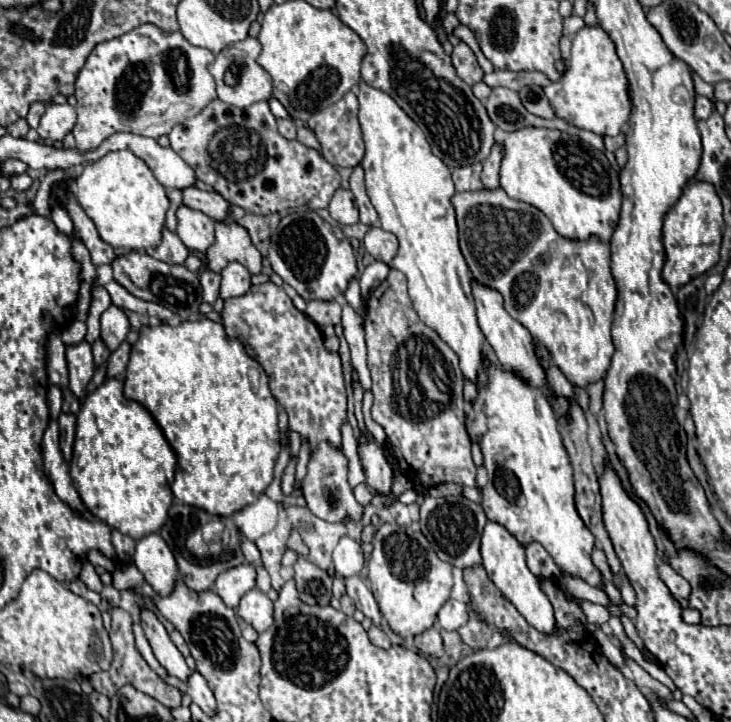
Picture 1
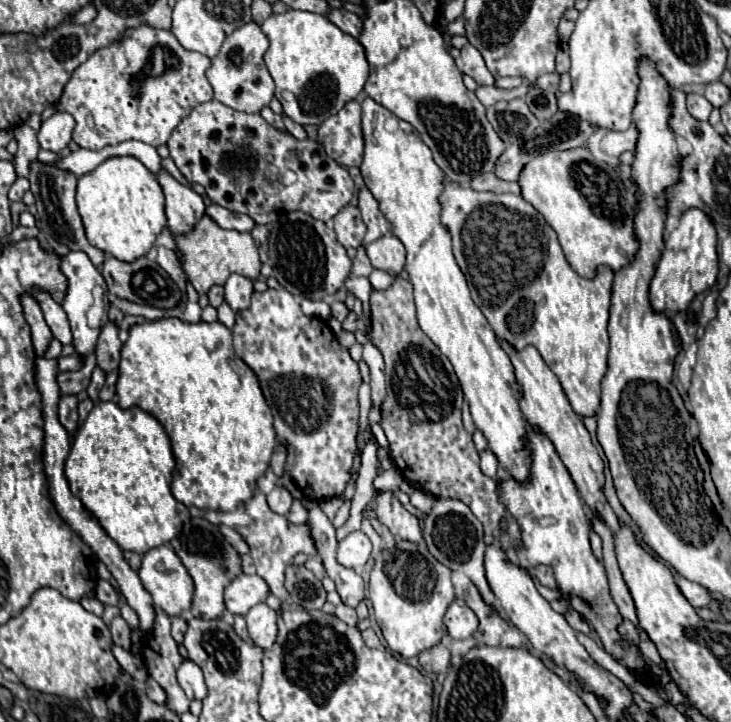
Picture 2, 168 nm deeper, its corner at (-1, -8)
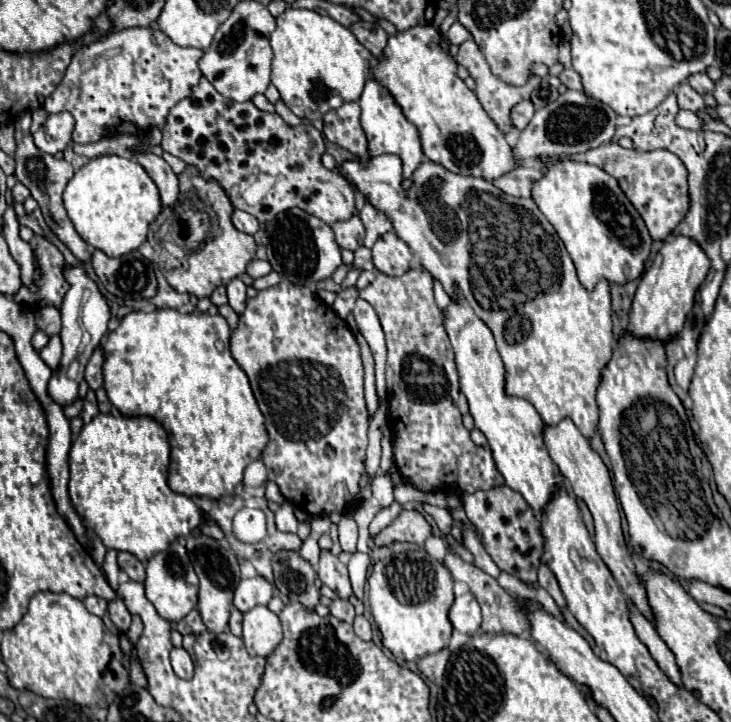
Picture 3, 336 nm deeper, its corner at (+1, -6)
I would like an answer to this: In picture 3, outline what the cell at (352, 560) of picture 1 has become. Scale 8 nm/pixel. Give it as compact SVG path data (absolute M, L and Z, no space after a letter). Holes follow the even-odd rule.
M348 516L340 518L340 522L338 522L338 542L340 542L340 548L344 552L348 552L348 554L356 552L358 528L356 528L354 518L348 518Z

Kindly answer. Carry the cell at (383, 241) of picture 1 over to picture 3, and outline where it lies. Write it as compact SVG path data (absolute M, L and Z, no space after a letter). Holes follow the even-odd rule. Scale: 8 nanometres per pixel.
M386 232L376 240L372 246L372 258L374 266L390 276L402 276L412 262L412 250L410 246L396 236L396 232Z

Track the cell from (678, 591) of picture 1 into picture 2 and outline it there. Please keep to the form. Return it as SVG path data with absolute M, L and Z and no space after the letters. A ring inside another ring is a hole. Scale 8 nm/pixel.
M680 578L676 584L678 584L680 592L686 596L686 600L688 600L694 608L710 606L710 602L714 600L712 594L710 594L704 586L700 586L700 584L696 584L696 582L690 582L690 580L686 580L686 578Z

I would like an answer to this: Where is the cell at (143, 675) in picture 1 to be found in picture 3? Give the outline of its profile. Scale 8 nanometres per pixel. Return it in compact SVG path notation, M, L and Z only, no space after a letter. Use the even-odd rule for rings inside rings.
M116 598L114 602L108 604L108 612L110 612L110 620L118 628L118 632L126 632L130 626L130 614L128 614L124 602L120 598Z

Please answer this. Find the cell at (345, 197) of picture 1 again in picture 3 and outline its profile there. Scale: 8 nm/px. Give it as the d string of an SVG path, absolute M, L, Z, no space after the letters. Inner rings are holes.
M354 214L348 220L334 222L332 224L332 230L334 230L336 242L338 242L340 248L348 248L348 250L354 252L358 246L362 246L362 240L364 240L364 224L362 224L362 220L360 220L358 214Z

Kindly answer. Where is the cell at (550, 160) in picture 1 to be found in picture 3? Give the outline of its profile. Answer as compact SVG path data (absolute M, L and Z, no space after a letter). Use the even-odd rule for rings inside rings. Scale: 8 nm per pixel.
M562 160L562 162L548 166L546 172L542 174L542 178L534 182L532 198L534 198L536 206L540 208L540 212L546 216L546 220L554 226L560 240L564 242L564 246L576 266L578 278L586 290L592 290L600 278L606 278L608 282L624 284L628 280L636 280L642 274L644 264L650 254L652 238L650 238L644 222L640 220L640 214L636 212L632 202L626 198L626 194L620 190L618 180L614 176L610 176L608 172L604 172L602 168L598 168L594 164Z

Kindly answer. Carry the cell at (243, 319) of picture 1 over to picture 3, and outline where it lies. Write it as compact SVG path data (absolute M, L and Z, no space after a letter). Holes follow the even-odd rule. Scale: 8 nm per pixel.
M282 280L272 288L260 290L254 298L248 298L246 312L240 316L238 328L230 336L230 350L234 360L246 372L266 418L270 442L262 452L262 462L268 466L268 478L280 486L284 498L312 516L346 512L354 508L358 500L368 498L370 490L358 488L368 444L368 412L362 390L364 368L358 342L346 322L336 318L336 312L320 302L306 286ZM282 364L290 368L290 374L274 378L272 370Z

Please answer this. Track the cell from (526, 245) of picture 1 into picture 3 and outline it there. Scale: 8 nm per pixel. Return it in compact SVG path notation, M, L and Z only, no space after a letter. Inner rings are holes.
M392 154L366 162L344 162L342 176L356 184L368 202L376 202L392 218L396 234L412 248L422 266L442 282L448 294L452 294L452 282L460 284L472 310L496 338L506 366L506 394L528 400L546 424L556 424L566 416L572 418L578 430L590 438L598 424L596 388L600 384L600 370L608 364L616 346L610 318L610 284L600 280L592 292L580 284L572 258L552 224L540 214L536 202L532 198L508 196L482 178L452 174L430 160L424 160L416 170L416 186L404 192L400 188L402 162Z

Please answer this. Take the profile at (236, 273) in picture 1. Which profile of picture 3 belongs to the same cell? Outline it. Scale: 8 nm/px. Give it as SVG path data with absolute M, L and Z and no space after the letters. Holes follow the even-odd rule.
M232 278L226 290L228 290L228 304L234 308L236 314L242 314L246 308L246 284L240 278Z

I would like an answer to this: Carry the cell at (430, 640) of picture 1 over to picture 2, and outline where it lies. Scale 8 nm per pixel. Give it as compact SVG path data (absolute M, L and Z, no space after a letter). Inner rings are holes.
M438 644L430 650L424 650L418 658L420 658L422 668L428 672L434 672L434 674L442 674L450 666L450 650L442 644Z

